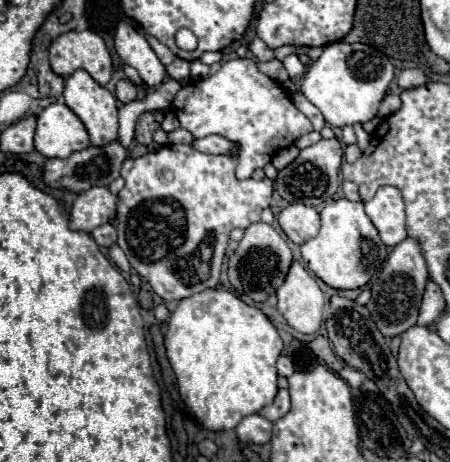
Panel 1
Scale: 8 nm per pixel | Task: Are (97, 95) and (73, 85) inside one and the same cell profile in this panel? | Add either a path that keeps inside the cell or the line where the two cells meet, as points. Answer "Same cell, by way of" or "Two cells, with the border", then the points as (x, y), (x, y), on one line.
Same cell, by way of (83, 95)

